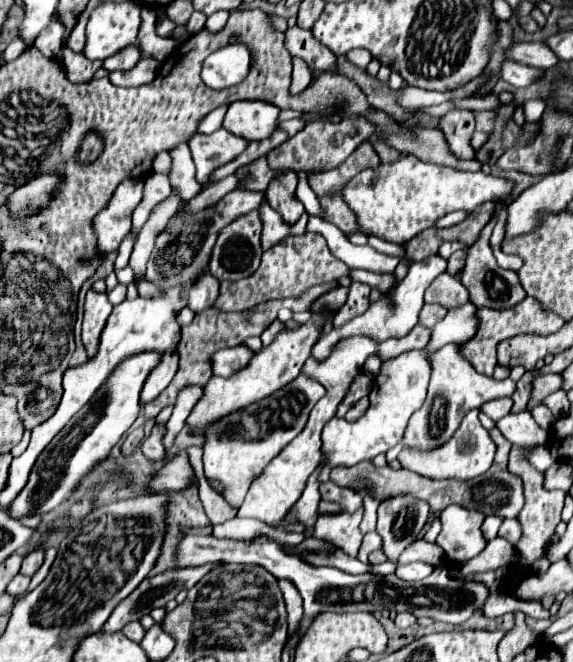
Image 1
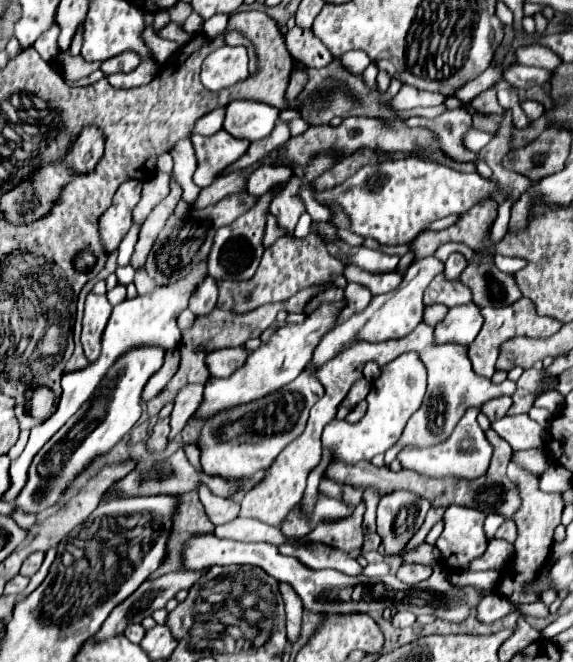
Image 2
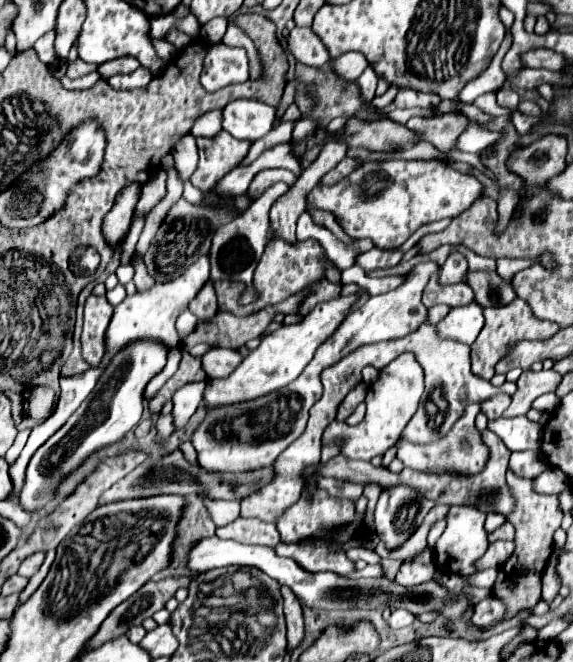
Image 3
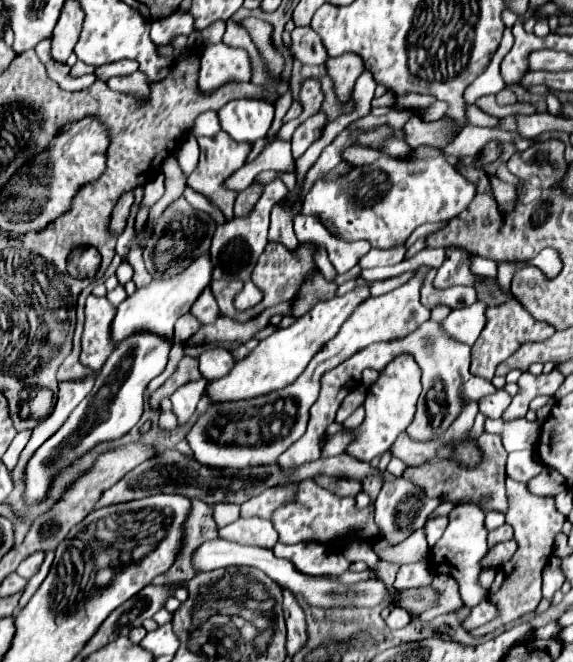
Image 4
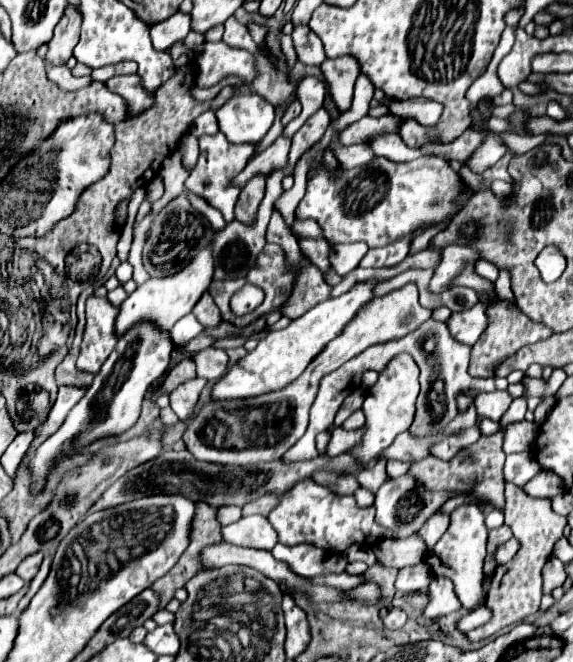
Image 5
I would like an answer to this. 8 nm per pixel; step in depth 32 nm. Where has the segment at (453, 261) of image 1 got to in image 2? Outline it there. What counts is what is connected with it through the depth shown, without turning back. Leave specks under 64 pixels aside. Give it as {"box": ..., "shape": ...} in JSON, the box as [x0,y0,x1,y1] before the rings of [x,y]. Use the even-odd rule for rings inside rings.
{"box":[444,252,466,280],"shape":[[[454,252],[454,254],[450,254],[450,258],[446,260],[444,274],[446,274],[446,278],[450,278],[450,280],[458,280],[464,268],[466,268],[466,258],[464,258],[464,254]]]}

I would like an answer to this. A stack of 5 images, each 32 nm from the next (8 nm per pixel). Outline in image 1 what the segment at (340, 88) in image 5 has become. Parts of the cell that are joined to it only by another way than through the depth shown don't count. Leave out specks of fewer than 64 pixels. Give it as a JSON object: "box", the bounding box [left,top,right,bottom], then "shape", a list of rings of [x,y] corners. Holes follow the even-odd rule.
{"box":[346,50,372,68],"shape":[[[350,50],[346,56],[348,56],[350,62],[354,62],[360,68],[366,68],[368,62],[372,60],[372,54],[368,50]]]}

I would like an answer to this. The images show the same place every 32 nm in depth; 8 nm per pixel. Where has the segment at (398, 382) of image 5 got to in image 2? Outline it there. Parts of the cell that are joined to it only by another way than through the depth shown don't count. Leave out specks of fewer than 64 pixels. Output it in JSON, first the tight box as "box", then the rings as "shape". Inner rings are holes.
{"box":[324,352,426,464],"shape":[[[416,352],[400,354],[392,362],[384,364],[382,374],[372,382],[372,390],[368,394],[368,412],[364,414],[364,418],[356,424],[346,424],[344,420],[334,418],[326,424],[324,442],[332,452],[332,458],[344,464],[356,464],[360,460],[371,461],[376,454],[384,454],[388,448],[392,448],[402,436],[408,418],[422,406],[426,380],[426,366]]]}

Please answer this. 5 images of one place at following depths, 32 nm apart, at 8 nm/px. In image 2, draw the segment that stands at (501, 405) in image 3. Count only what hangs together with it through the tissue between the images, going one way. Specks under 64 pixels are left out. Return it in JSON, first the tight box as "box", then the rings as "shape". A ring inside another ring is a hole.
{"box":[480,396,512,422],"shape":[[[500,396],[500,398],[488,400],[486,404],[482,404],[480,410],[494,422],[494,420],[506,416],[506,412],[510,410],[510,406],[512,406],[512,398],[510,396]]]}

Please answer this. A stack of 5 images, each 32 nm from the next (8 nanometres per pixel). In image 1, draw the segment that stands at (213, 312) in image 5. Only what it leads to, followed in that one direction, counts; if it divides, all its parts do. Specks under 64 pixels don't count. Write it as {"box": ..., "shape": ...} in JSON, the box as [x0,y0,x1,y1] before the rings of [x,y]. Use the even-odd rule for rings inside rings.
{"box":[188,272,220,312],"shape":[[[204,272],[190,288],[188,292],[188,308],[192,312],[200,312],[202,308],[208,308],[214,304],[216,296],[218,296],[218,286],[220,282],[210,274]]]}

